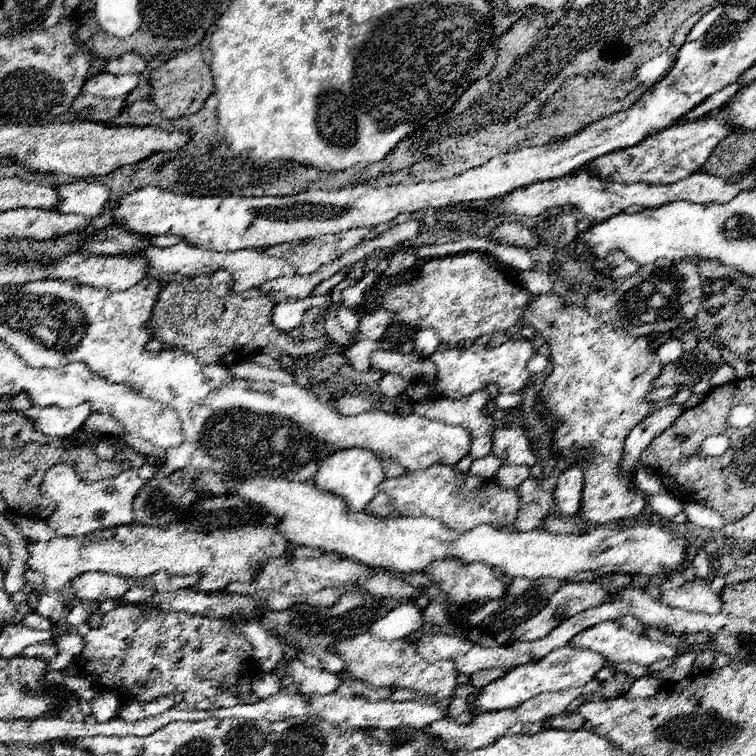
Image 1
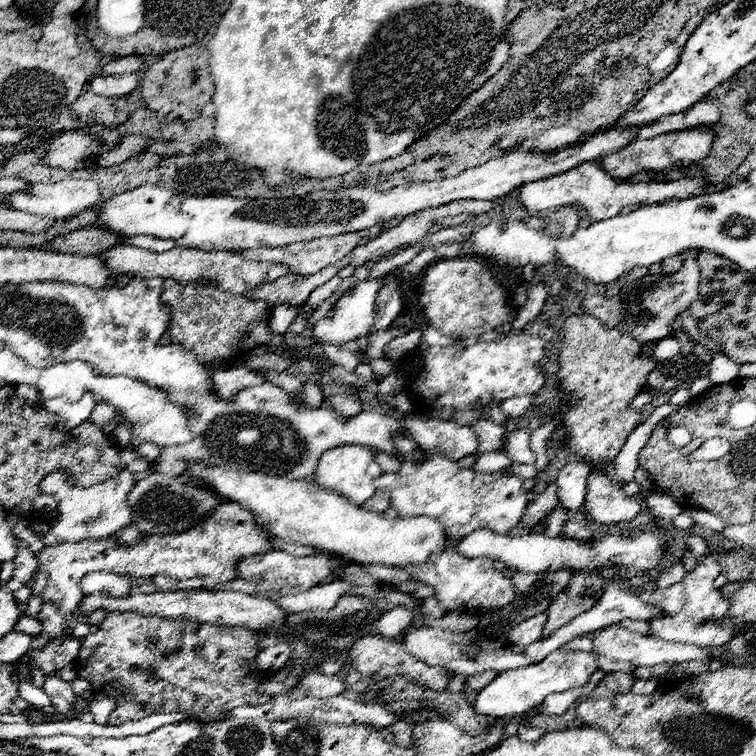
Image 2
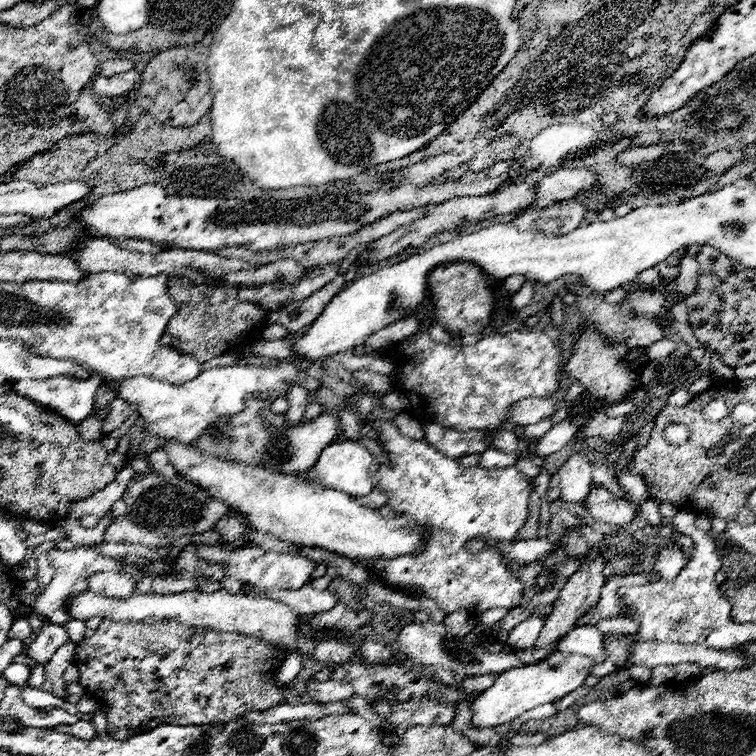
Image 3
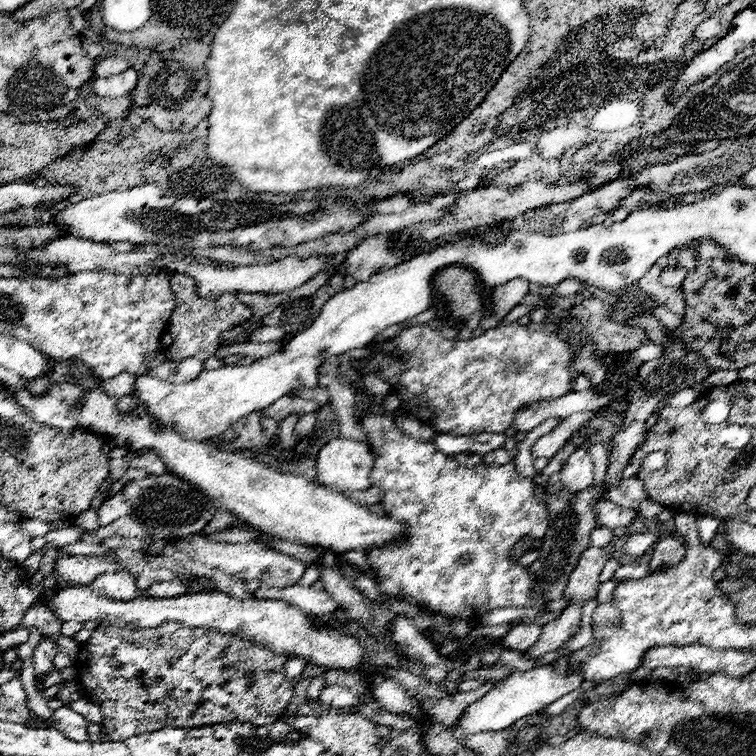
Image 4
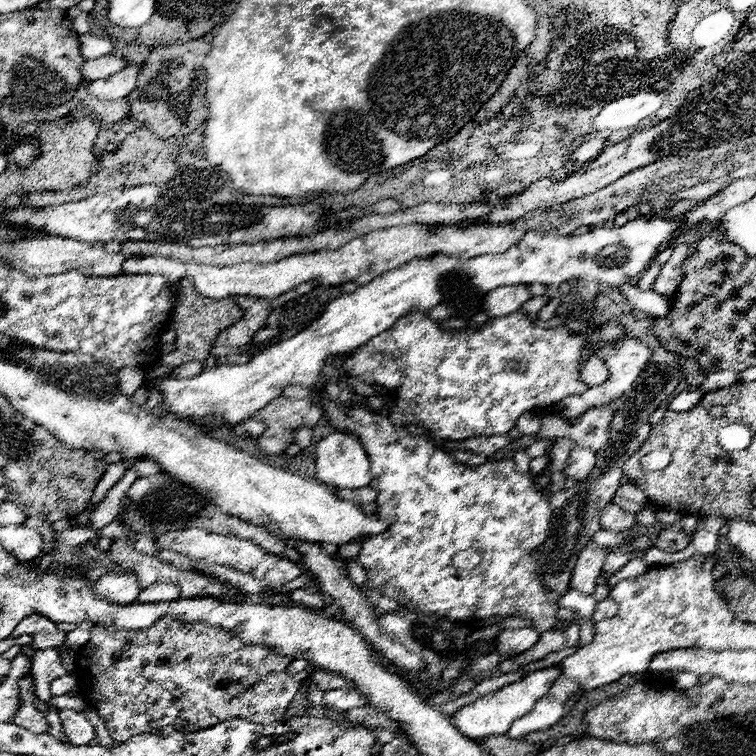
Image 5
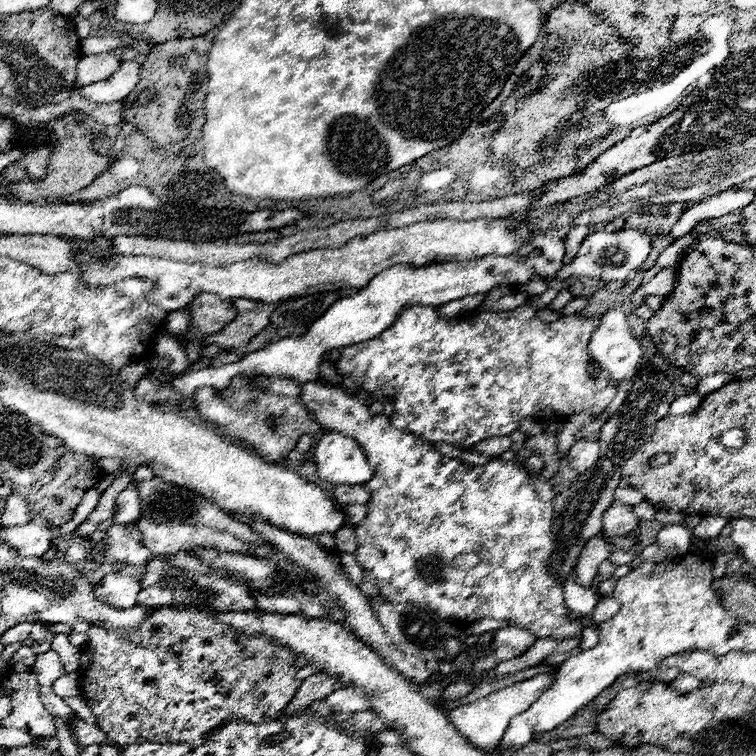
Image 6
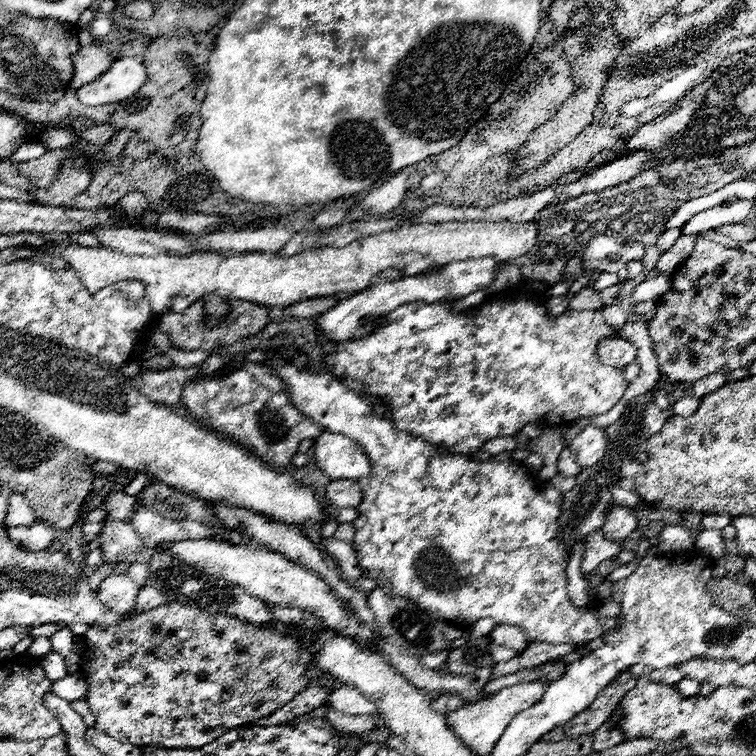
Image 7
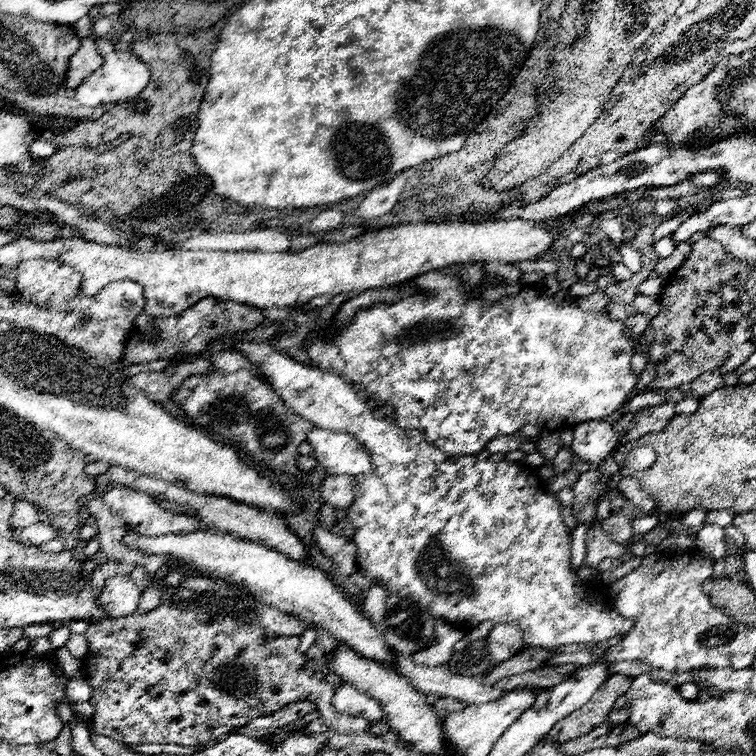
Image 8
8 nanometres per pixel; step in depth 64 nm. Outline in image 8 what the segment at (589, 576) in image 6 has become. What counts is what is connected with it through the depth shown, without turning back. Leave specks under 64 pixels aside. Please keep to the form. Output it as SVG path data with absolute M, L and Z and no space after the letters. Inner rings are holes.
M594 526L586 534L586 566L598 566L606 558L620 558L625 552L624 546L612 542L600 526Z

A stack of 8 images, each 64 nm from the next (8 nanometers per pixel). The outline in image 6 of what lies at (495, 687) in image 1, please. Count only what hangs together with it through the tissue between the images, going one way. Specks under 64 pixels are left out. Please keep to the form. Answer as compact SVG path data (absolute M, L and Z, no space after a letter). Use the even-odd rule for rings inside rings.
M540 674L540 676L534 676L532 680L526 680L526 682L518 682L514 686L508 686L508 688L502 688L486 698L480 698L472 704L466 704L466 706L458 706L454 708L452 712L448 712L448 720L452 722L452 726L458 730L460 736L464 736L470 744L474 744L476 748L484 750L484 752L492 752L502 734L506 732L506 726L510 724L510 720L522 712L526 712L526 708L530 708L546 688L550 688L550 682L554 680L554 674Z

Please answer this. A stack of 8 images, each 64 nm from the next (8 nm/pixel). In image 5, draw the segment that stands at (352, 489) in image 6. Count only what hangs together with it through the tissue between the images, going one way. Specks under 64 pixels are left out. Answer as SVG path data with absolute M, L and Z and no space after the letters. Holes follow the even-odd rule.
M356 488L356 490L336 490L336 494L342 498L342 500L350 500L354 504L370 504L376 500L376 490L374 488Z

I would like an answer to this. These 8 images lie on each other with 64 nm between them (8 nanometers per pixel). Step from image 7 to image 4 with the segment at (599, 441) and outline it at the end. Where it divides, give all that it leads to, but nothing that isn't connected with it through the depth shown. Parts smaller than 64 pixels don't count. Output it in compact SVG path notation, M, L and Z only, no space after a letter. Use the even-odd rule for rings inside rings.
M578 448L576 452L570 454L564 468L560 470L562 484L570 494L578 492L578 490L592 484L592 472L594 472L592 456L588 454L586 448Z

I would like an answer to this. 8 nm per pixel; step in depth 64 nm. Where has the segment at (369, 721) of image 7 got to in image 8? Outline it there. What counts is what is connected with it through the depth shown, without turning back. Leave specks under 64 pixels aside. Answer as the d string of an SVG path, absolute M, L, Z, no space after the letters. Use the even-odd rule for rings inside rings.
M158 606L156 610L148 612L148 614L134 614L134 616L126 616L122 620L100 620L88 626L86 630L86 640L90 644L88 648L88 656L86 656L86 678L88 684L92 686L92 698L90 702L94 704L96 712L92 716L92 732L98 732L102 736L110 736L112 740L124 742L124 744L148 744L148 742L158 742L158 744L166 744L166 740L170 740L172 744L182 744L182 746L202 746L210 740L220 738L222 734L234 730L234 728L242 728L246 724L250 724L254 718L260 716L270 716L282 708L286 708L292 702L312 702L314 704L314 712L320 714L318 718L326 724L328 730L336 730L336 732L366 732L370 722L362 720L362 718L354 718L354 716L342 716L340 712L334 710L332 706L332 696L334 696L334 688L326 682L326 680L318 680L314 678L316 666L310 664L310 660L306 660L304 654L298 652L298 644L300 638L298 636L274 636L274 638L266 638L262 628L258 626L250 626L250 624L242 624L234 618L228 616L210 616L204 612L194 612L188 608L178 608L178 606Z

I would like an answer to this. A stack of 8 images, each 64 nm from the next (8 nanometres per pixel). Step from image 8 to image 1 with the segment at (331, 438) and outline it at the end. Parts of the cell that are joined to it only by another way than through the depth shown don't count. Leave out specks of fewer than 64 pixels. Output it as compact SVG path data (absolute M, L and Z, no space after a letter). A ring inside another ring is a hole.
M344 448L344 450L328 454L322 460L318 472L314 474L314 484L316 484L316 488L342 496L350 504L350 508L354 508L354 512L362 512L368 506L368 502L378 494L378 484L382 478L386 478L386 474L384 474L378 458L370 450Z

